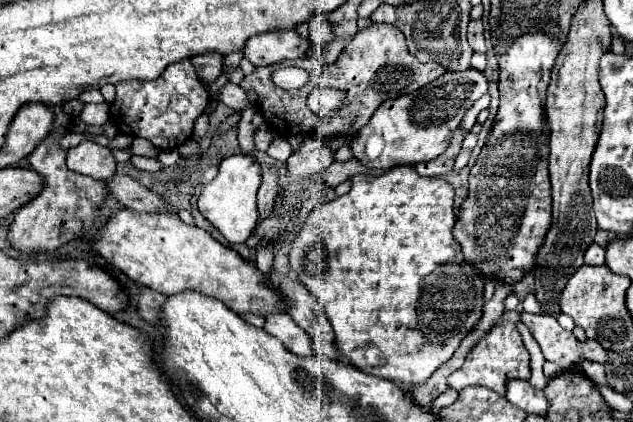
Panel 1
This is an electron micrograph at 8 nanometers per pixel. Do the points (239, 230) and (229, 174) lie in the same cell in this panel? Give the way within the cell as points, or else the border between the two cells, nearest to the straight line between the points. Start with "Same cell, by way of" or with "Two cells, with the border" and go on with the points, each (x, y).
Same cell, by way of (229, 202)

